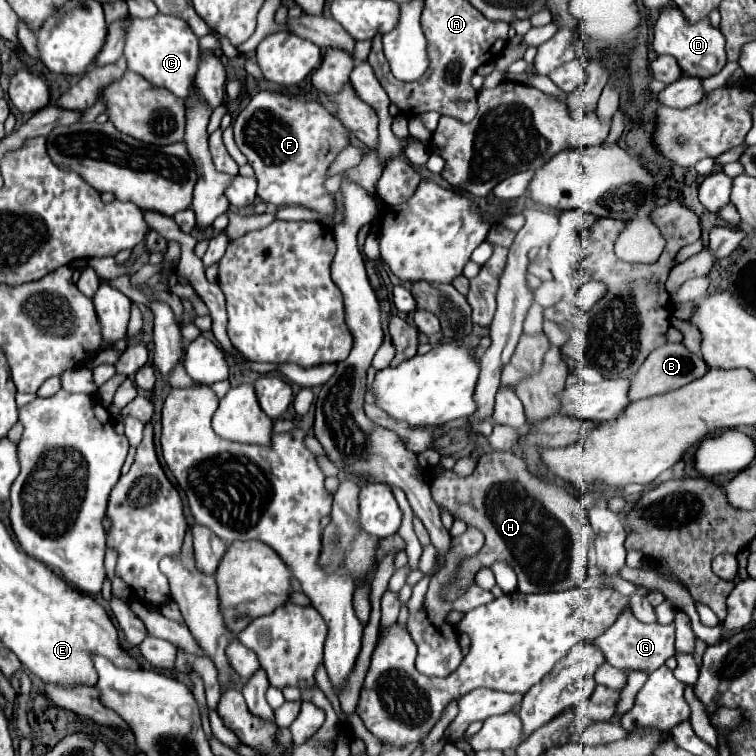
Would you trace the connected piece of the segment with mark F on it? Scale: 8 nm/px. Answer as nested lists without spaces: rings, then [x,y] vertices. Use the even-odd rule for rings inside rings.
[[[260,92],[238,114],[238,118],[234,122],[234,140],[240,148],[240,152],[248,158],[248,164],[254,168],[254,174],[258,178],[258,196],[266,204],[304,206],[304,208],[316,210],[322,218],[328,218],[328,220],[332,218],[334,202],[332,202],[332,194],[328,194],[324,190],[324,178],[326,178],[328,166],[334,162],[338,152],[342,152],[348,146],[346,130],[338,118],[328,114],[316,102],[298,100],[288,94]]]

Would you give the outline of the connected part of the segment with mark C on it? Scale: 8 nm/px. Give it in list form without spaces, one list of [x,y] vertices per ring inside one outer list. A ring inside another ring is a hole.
[[[132,14],[128,18],[126,28],[126,46],[124,58],[128,70],[144,76],[154,86],[162,86],[170,90],[174,96],[186,100],[194,82],[194,74],[198,72],[202,60],[202,48],[198,44],[198,36],[190,30],[186,20],[166,14],[156,14],[152,18],[136,18]]]

